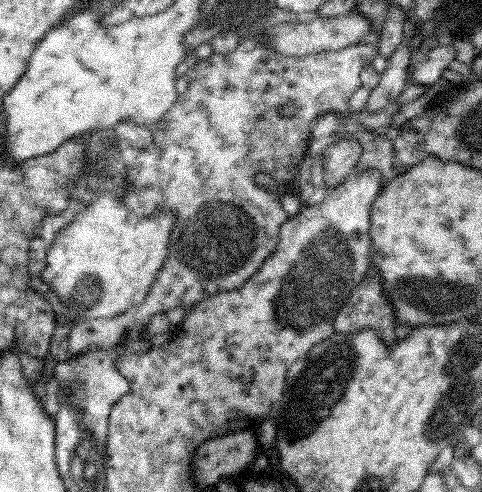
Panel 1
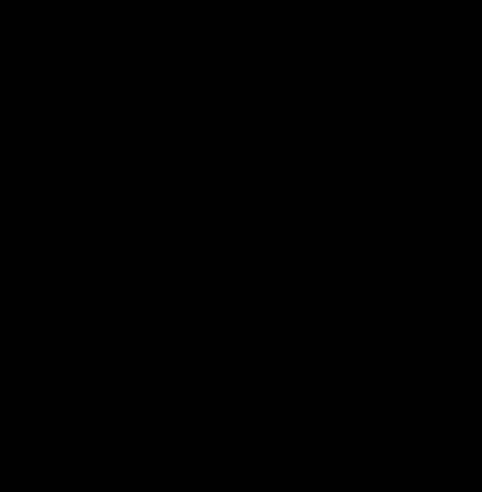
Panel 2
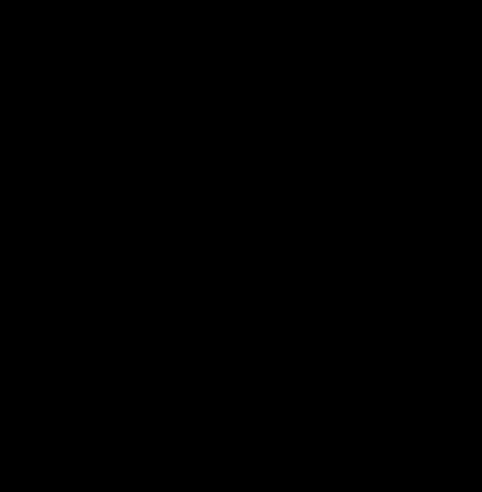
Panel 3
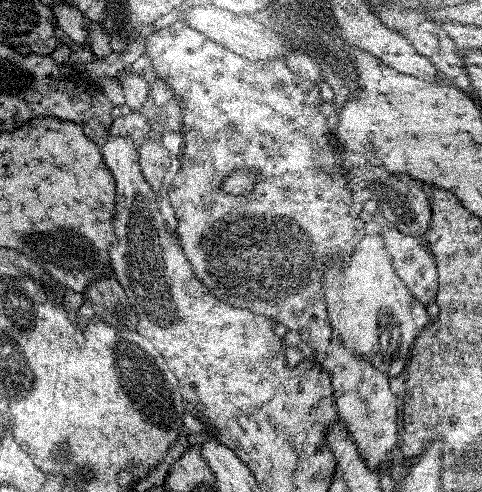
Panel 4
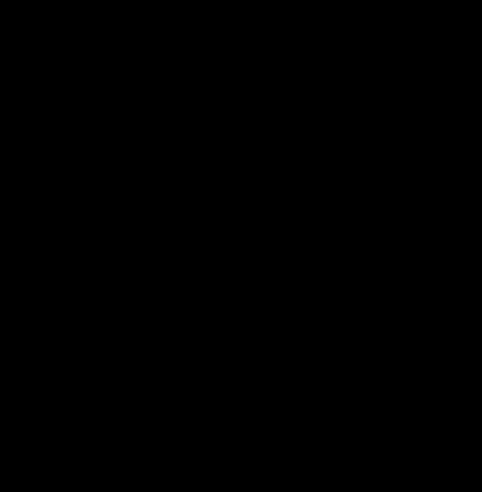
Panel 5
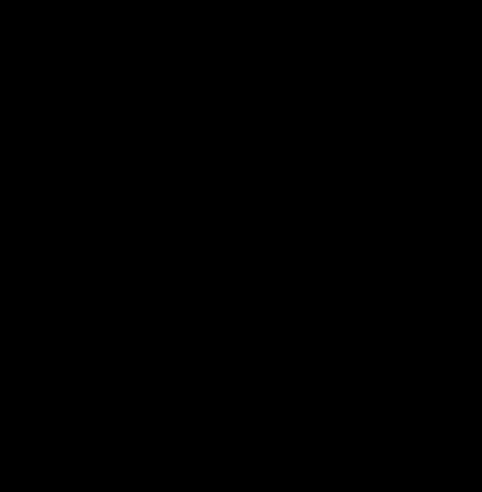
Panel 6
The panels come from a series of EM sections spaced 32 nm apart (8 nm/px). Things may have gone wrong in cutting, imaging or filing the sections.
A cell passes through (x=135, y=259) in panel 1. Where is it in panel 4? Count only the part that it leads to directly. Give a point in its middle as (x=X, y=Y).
(x=368, y=304)

